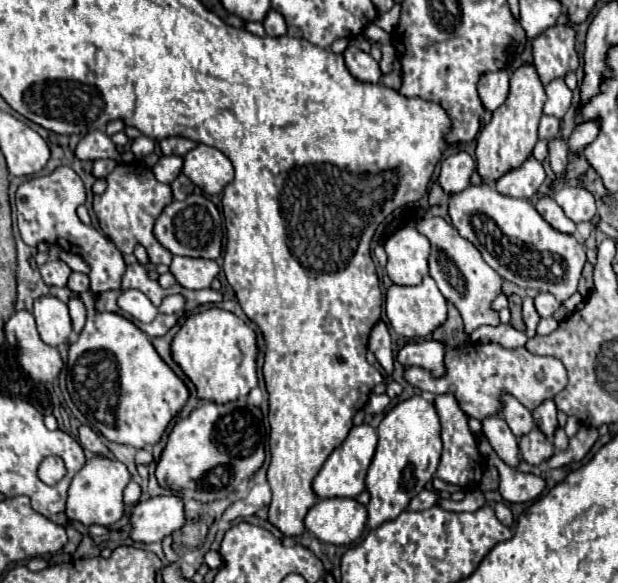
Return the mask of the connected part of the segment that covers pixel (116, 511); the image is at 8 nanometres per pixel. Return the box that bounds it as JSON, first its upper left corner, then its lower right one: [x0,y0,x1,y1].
[67,456,131,526]

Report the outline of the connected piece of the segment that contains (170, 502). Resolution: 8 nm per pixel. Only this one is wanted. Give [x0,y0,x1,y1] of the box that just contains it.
[131,496,185,544]

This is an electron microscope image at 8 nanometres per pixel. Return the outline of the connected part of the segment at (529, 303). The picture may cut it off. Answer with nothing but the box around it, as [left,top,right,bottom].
[523,298,539,338]

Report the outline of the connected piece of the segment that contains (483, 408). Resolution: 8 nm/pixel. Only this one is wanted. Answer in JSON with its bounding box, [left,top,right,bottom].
[403,342,567,420]

